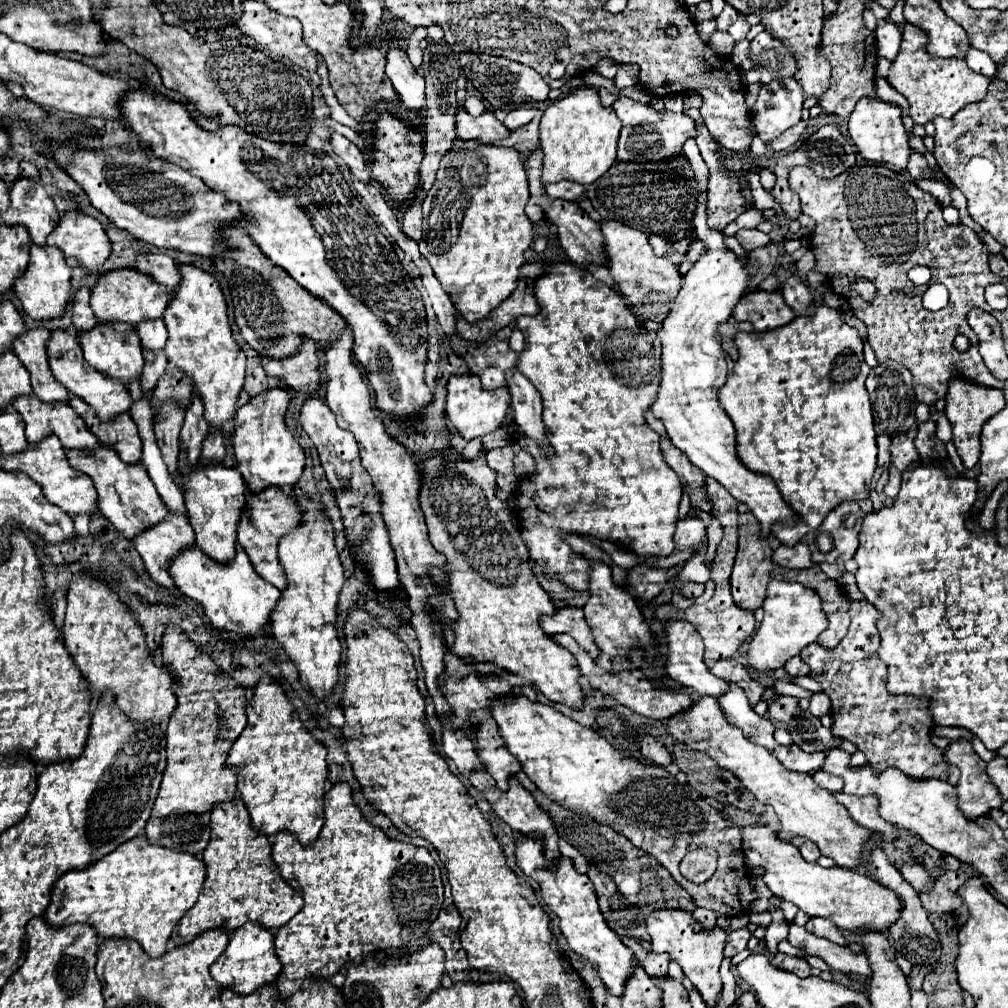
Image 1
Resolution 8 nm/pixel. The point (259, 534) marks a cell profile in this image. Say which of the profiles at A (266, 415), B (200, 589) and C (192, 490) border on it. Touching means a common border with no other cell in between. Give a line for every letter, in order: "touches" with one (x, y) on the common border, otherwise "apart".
A: touches (264, 489)
B: touches (256, 571)
C: touches (240, 519)

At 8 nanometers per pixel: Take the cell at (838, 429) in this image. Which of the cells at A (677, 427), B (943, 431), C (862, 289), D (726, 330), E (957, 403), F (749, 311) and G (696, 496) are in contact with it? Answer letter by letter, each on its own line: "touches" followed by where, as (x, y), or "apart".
A: touches (751, 469)
B: apart
C: apart
D: touches (735, 344)
E: apart
F: touches (776, 327)
G: apart

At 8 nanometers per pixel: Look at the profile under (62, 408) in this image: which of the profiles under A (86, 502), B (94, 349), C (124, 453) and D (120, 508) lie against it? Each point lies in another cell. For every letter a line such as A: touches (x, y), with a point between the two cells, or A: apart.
A: touches (46, 437)
B: apart
C: touches (91, 431)
D: touches (84, 449)

